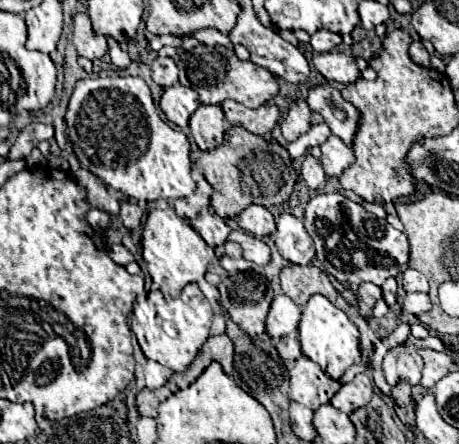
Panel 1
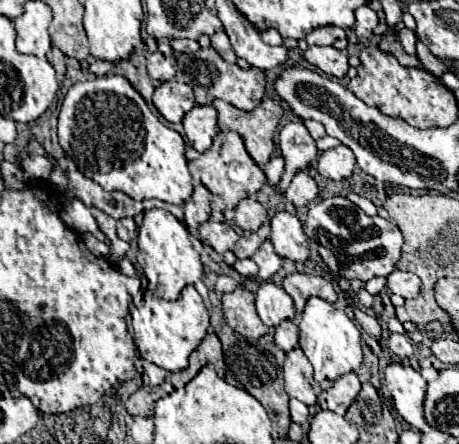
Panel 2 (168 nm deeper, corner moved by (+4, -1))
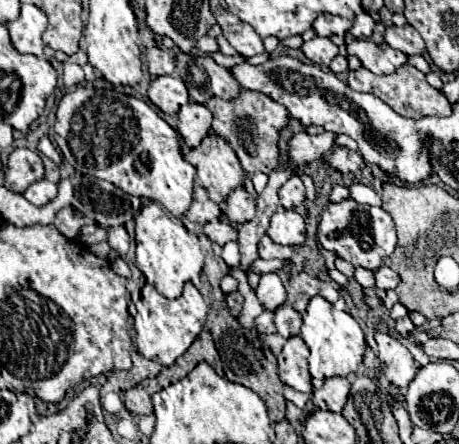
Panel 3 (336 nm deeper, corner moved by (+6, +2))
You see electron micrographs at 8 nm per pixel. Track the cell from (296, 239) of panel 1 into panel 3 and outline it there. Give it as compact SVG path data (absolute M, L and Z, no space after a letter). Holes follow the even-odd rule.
M278 208L276 214L270 220L268 236L276 244L302 246L304 240L306 240L306 224L304 224L304 218L298 212L294 212L294 210Z

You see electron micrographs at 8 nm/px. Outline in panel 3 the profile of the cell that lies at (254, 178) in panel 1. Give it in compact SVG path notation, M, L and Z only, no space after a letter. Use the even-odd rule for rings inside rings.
M210 130L202 144L192 148L184 158L196 166L200 186L204 186L216 202L226 200L228 194L246 180L232 146L222 136L214 134L214 130Z

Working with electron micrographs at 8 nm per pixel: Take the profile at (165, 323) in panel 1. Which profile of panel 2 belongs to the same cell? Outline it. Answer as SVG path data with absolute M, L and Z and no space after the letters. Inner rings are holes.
M186 287L182 295L176 301L164 301L156 297L154 293L146 293L146 303L143 304L141 291L133 298L134 305L138 308L134 315L134 343L140 351L140 355L146 361L156 363L158 367L166 371L182 371L188 367L188 355L200 345L204 339L210 323L208 323L208 309L204 307L204 301L200 293L194 287Z

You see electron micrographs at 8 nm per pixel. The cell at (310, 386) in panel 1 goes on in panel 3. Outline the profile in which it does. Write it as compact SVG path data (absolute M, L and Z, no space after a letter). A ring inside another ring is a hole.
M300 336L288 338L280 356L278 356L278 370L280 370L280 380L298 390L298 392L314 392L312 386L312 376L308 372L308 356L310 350L306 350L306 344Z

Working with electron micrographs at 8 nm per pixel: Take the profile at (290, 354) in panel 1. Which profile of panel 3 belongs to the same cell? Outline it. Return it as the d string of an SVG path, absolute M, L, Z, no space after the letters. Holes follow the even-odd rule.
M286 302L286 304L282 304L282 306L274 312L274 324L276 324L278 334L288 340L288 338L300 334L302 318L300 318L300 314Z

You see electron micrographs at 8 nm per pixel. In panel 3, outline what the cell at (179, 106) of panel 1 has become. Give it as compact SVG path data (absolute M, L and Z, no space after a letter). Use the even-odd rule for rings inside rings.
M158 76L148 88L148 98L172 118L178 116L182 104L188 102L188 90L178 76Z

